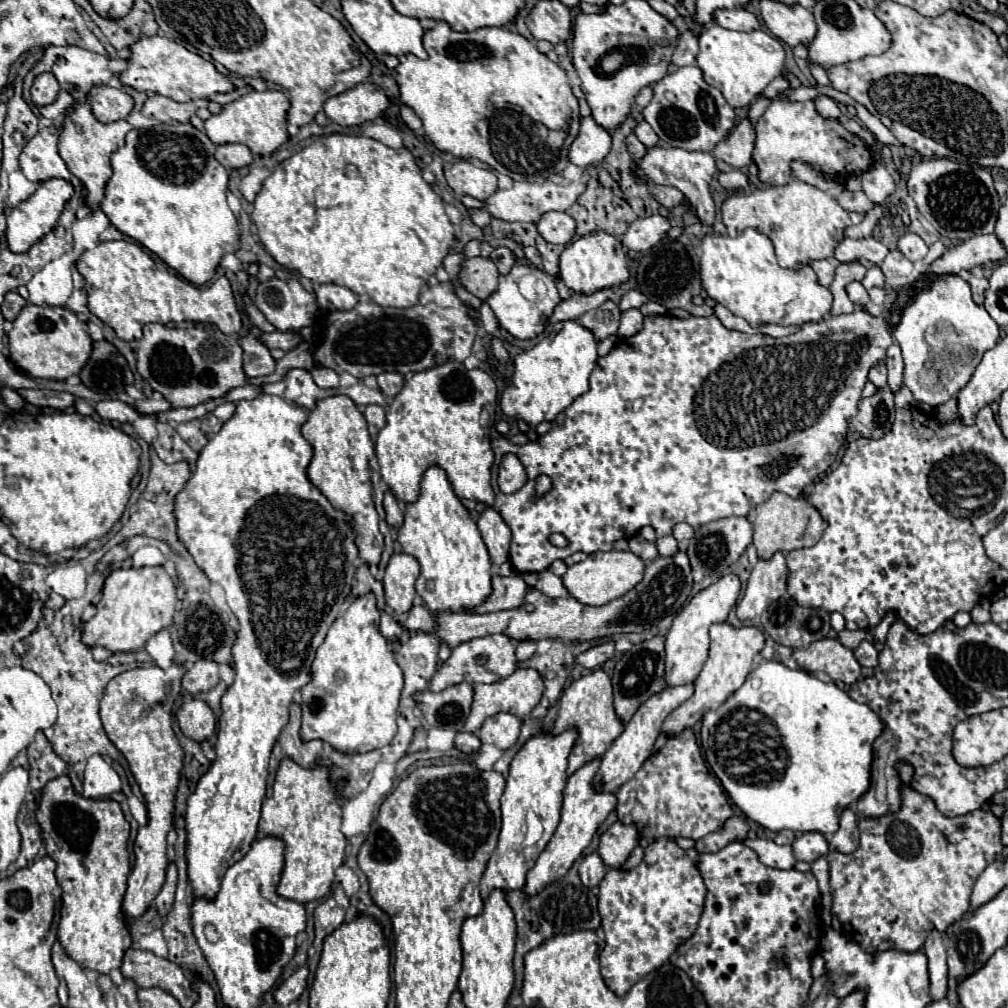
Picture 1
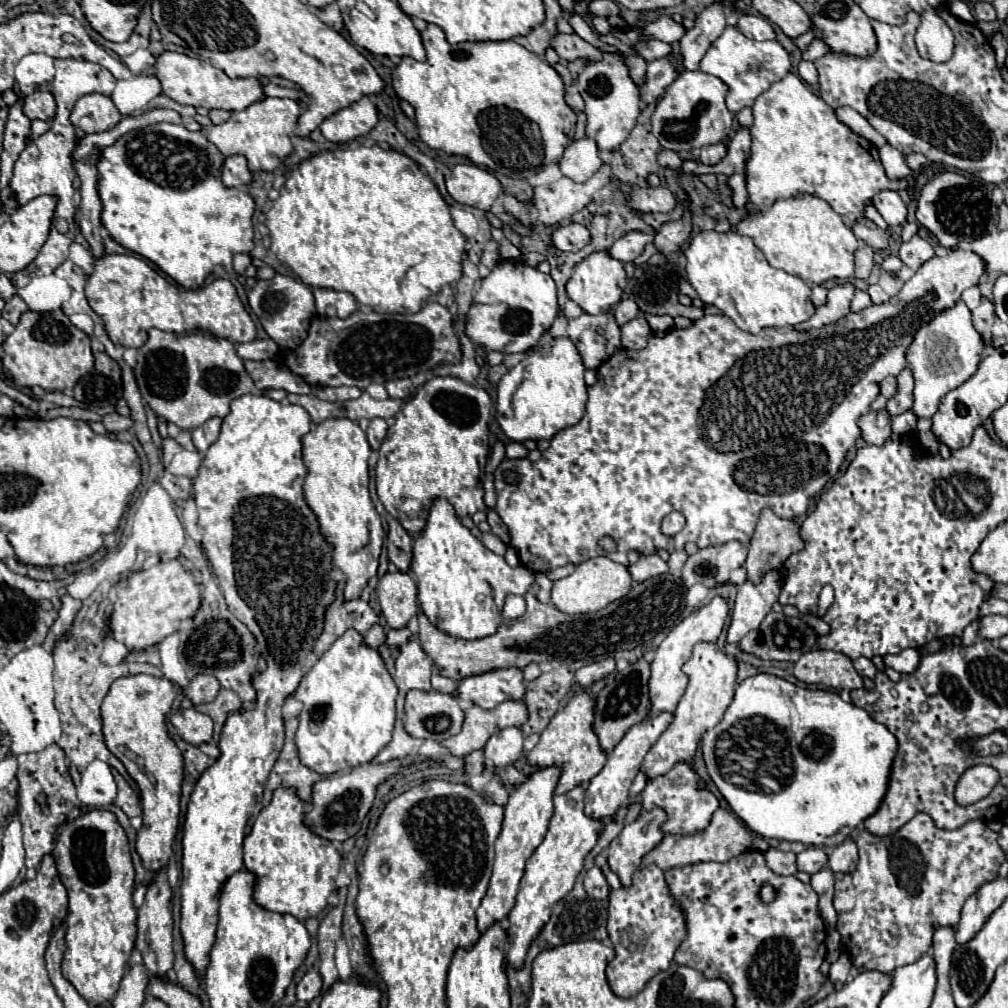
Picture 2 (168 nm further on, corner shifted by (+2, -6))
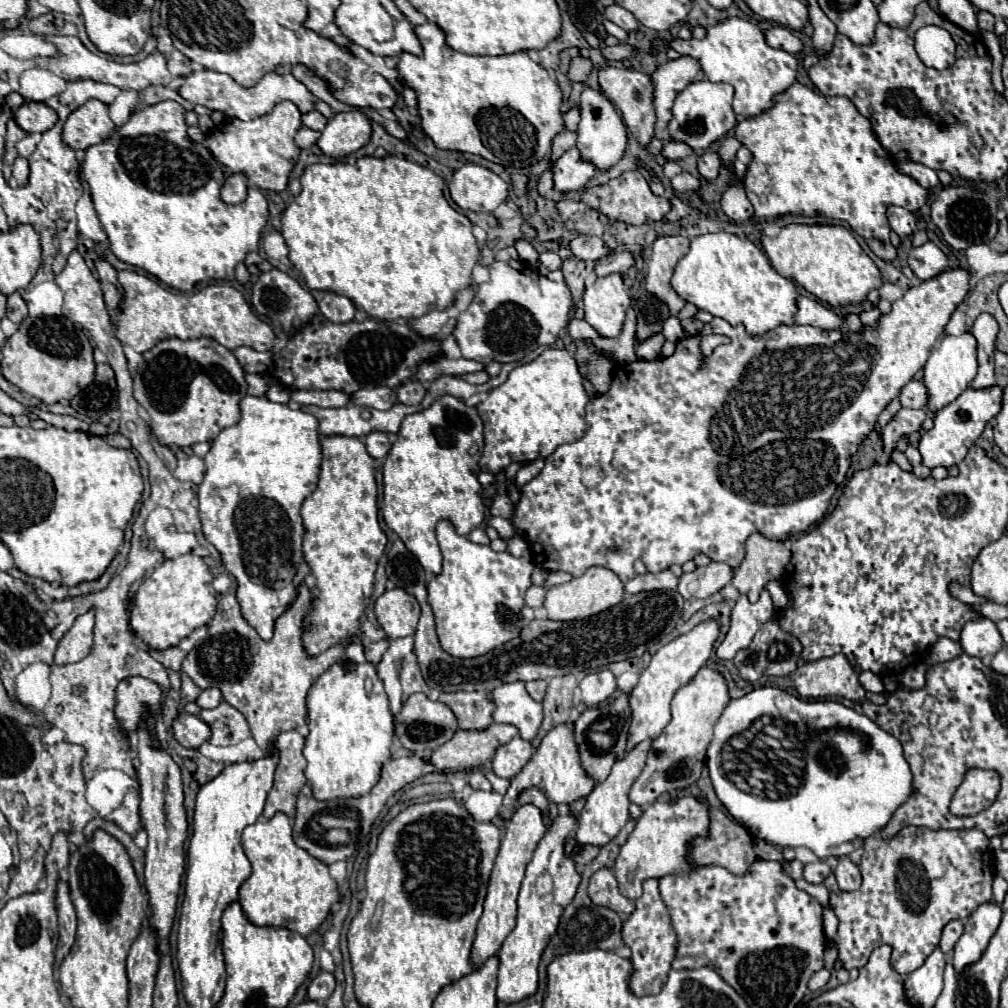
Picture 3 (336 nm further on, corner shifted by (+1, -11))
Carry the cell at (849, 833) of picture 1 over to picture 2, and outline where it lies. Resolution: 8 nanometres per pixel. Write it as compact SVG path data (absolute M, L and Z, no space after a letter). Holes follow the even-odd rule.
M846 839L842 845L834 847L830 861L828 861L828 865L834 873L836 871L850 873L850 871L854 871L856 863L858 863L858 849L856 849L856 843L852 839Z

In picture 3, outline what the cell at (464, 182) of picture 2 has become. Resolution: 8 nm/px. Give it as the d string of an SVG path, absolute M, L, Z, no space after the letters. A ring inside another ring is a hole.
M465 164L455 170L449 192L453 202L463 210L493 212L501 202L507 200L509 186L489 168L479 164Z

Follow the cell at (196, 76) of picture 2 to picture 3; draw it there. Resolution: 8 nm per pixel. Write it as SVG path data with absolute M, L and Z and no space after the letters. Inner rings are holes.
M199 70L185 78L185 86L179 88L179 94L185 100L189 100L191 104L201 104L209 110L219 110L219 112L223 112L231 118L239 118L239 120L253 120L253 118L265 116L281 100L293 102L301 114L315 110L315 102L317 102L317 98L299 80L295 80L295 76L291 76L291 74L279 76L277 72L265 74L253 88L243 88L227 74L213 72L213 70Z

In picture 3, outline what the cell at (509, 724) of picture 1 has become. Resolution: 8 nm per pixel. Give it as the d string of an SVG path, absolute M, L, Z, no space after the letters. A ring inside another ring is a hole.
M515 736L509 744L503 744L503 746L497 748L491 770L501 778L511 780L531 760L531 754L533 754L533 746L527 740Z

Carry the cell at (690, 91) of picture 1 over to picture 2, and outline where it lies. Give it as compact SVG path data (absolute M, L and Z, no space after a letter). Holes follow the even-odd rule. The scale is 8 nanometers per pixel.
M684 71L678 79L666 89L662 99L656 103L652 113L652 133L664 149L672 149L676 153L702 149L706 145L714 145L724 141L724 137L732 129L732 113L724 103L726 85L708 73L702 71Z

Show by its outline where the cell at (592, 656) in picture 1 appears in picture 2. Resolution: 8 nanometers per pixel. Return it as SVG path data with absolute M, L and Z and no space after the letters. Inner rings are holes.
M606 657L606 659L602 659L602 661L596 661L596 663L590 663L590 665L584 665L584 667L580 667L580 669L576 671L576 683L586 689L586 687L590 687L594 681L610 675L614 669L616 669L616 663L614 663L612 657Z

